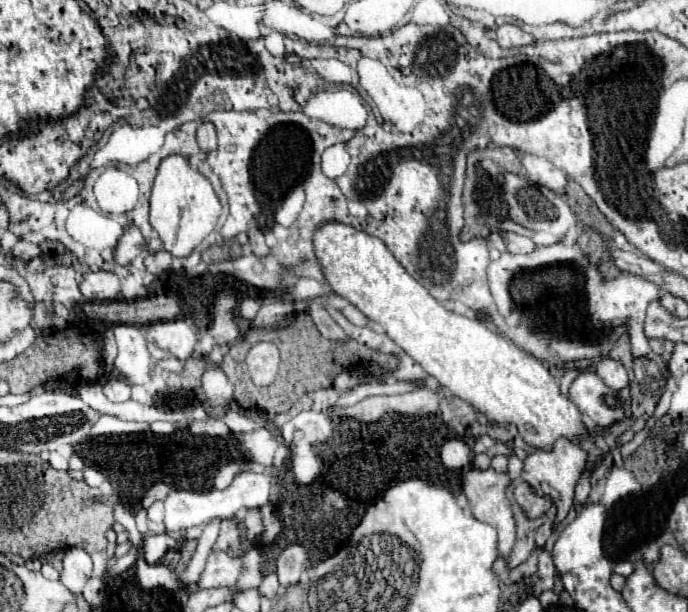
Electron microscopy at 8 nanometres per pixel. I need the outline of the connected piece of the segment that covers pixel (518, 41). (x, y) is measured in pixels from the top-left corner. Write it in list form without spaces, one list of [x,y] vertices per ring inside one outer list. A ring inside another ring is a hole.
[[[503,24],[497,28],[497,42],[501,48],[511,48],[511,46],[525,46],[533,42],[533,36],[527,34],[521,26],[517,24]]]

